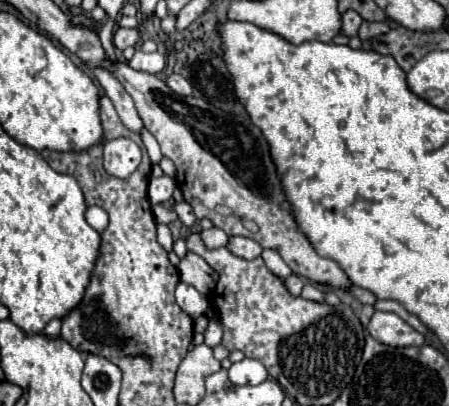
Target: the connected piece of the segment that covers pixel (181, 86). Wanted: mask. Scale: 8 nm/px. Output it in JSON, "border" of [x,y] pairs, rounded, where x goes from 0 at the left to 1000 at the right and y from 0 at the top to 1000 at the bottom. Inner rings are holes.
{"border":[[[385,180],[381,190],[372,190],[372,209],[376,209],[390,229],[399,229],[403,239],[416,239],[416,234],[425,234],[425,229],[430,229],[425,204],[421,204],[412,190],[394,185],[394,180]]]}

